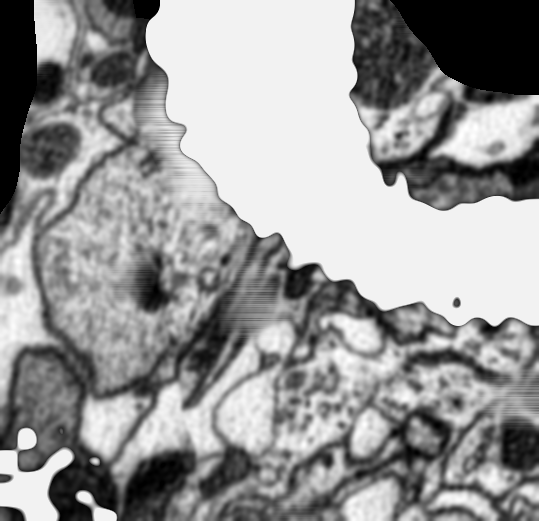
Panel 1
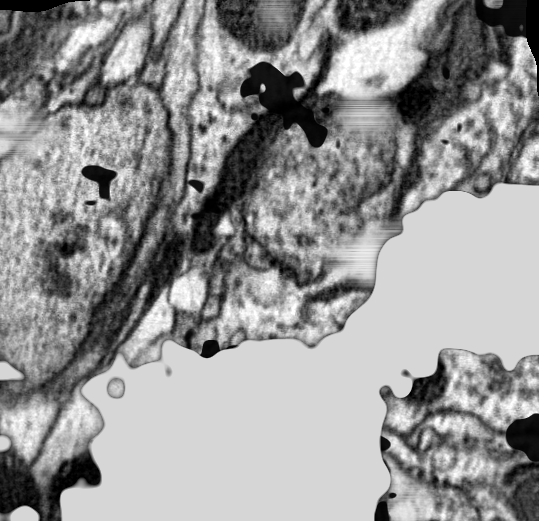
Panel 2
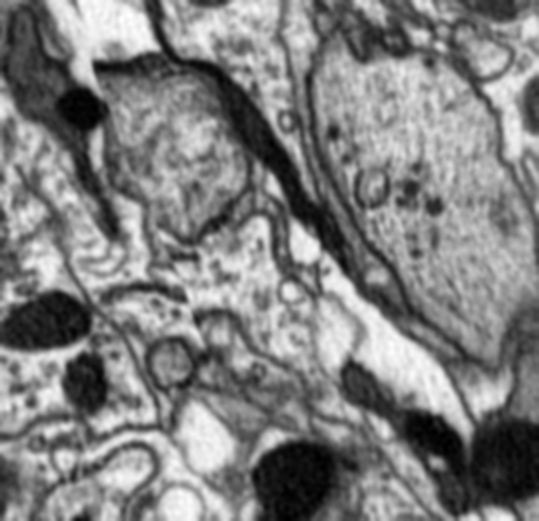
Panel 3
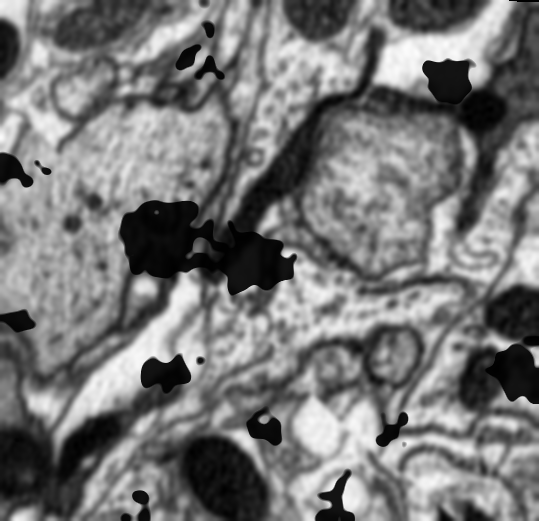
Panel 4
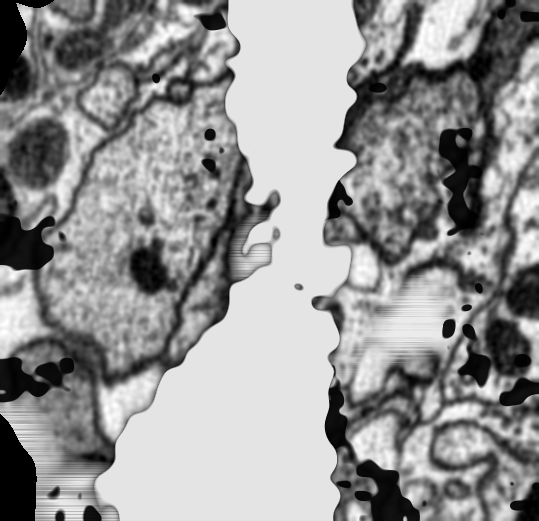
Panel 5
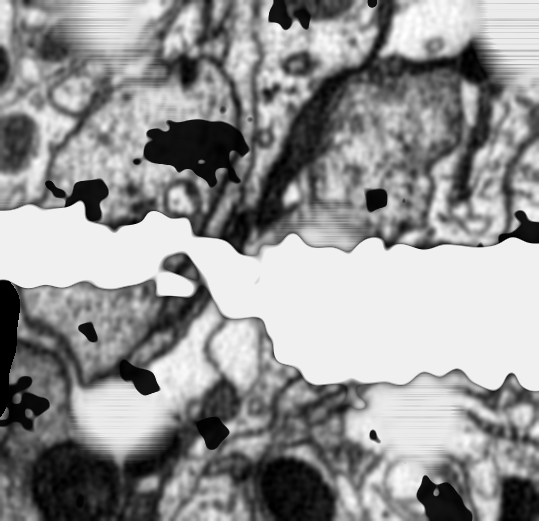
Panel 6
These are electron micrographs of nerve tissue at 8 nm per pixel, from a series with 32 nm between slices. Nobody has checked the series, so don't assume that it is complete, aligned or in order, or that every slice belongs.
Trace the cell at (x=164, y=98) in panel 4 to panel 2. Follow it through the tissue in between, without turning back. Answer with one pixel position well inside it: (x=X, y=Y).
(x=96, y=96)

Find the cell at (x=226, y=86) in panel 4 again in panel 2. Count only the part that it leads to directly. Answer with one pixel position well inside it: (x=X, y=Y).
(x=152, y=75)

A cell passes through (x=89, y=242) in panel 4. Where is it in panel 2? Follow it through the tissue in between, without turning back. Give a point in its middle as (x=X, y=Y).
(x=23, y=282)

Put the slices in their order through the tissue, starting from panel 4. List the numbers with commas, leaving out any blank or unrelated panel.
4, 3, 6, 2, 1, 5

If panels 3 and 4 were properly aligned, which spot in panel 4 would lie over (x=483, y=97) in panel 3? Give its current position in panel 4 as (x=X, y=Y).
(x=68, y=138)

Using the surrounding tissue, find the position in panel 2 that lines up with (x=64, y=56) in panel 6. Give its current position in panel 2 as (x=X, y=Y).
(x=2, y=79)

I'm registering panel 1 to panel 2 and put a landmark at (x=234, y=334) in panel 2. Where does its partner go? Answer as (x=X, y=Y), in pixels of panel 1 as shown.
(x=325, y=375)

